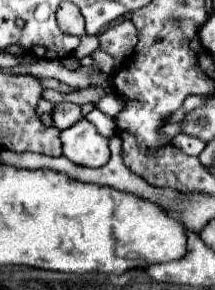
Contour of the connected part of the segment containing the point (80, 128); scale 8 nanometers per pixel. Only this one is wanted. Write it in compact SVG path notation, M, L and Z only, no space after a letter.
M86 118L62 130L60 140L62 140L64 156L74 164L100 168L110 160L108 138L100 136L94 124L88 122Z

